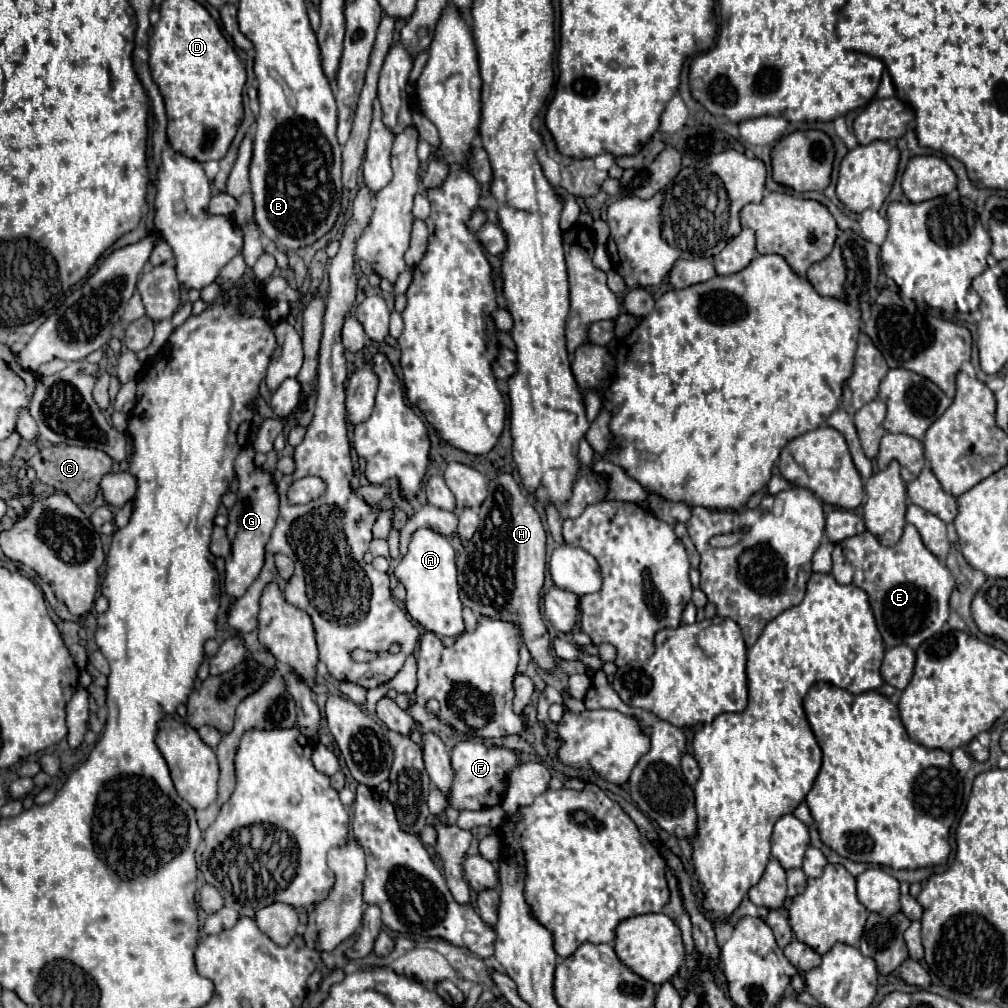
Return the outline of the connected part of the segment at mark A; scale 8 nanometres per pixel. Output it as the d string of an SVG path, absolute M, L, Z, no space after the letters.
M416 529L410 537L408 553L394 569L396 579L406 587L406 611L414 621L436 635L458 637L464 633L462 603L458 599L454 549L446 537L432 529Z

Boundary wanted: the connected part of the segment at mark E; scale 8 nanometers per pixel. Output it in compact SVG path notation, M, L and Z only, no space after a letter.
M914 525L904 527L902 539L894 547L884 547L878 539L864 531L834 545L832 577L838 583L848 583L864 589L882 635L884 645L908 645L918 649L922 641L940 633L948 621L948 599L954 589L954 577L944 563L940 563L922 543Z

